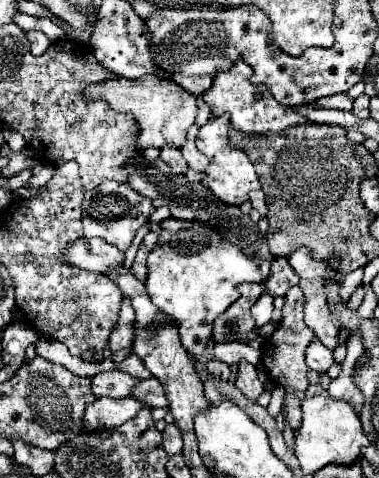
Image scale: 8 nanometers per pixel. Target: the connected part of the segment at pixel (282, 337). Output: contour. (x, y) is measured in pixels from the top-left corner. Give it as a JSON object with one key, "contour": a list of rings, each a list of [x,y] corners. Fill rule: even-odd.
{"contour":[[[293,286],[287,290],[285,294],[285,306],[283,306],[283,316],[277,324],[277,330],[263,342],[263,350],[261,350],[261,362],[267,370],[267,374],[285,388],[285,400],[283,400],[283,418],[287,422],[287,426],[297,432],[297,426],[301,424],[301,400],[307,392],[309,380],[307,380],[307,364],[305,364],[305,348],[309,346],[309,342],[315,338],[313,330],[309,330],[303,322],[303,294],[299,286]]]}

